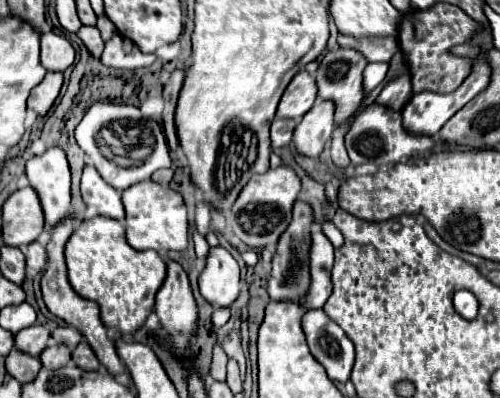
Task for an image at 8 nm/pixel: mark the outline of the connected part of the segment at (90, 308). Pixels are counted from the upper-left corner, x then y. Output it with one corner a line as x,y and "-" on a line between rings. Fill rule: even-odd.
66,215
62,221
58,221
52,229
50,229
50,239
48,239
48,245
46,245
46,251
48,251
48,265
46,269
42,271
42,281
40,281
40,287
42,287
42,297
44,297
44,303
46,307
50,309
52,315
64,319
68,325
76,327
84,339
90,343
90,347
94,349
96,357
100,359
100,363
112,373
112,375
120,375
124,373
124,363
122,359
116,355
116,347
114,343
106,337
106,327
102,325
100,321
100,311
98,311
98,305
94,301
88,301
88,299
82,299
80,295
74,293
74,289
70,287
68,283
68,277
66,277
66,263
64,263
64,245
68,241
68,237
72,235
74,231
74,217
72,215

